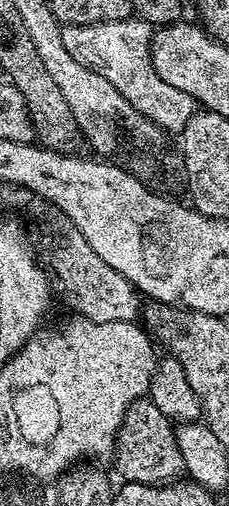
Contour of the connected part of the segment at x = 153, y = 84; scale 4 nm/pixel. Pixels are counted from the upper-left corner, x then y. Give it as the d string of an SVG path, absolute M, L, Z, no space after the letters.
M137 17L107 23L71 23L62 27L64 49L68 49L76 61L100 73L100 77L107 79L139 113L161 127L163 132L181 133L190 115L196 111L196 104L188 93L168 85L168 81L156 73L150 60L151 38L151 24Z

